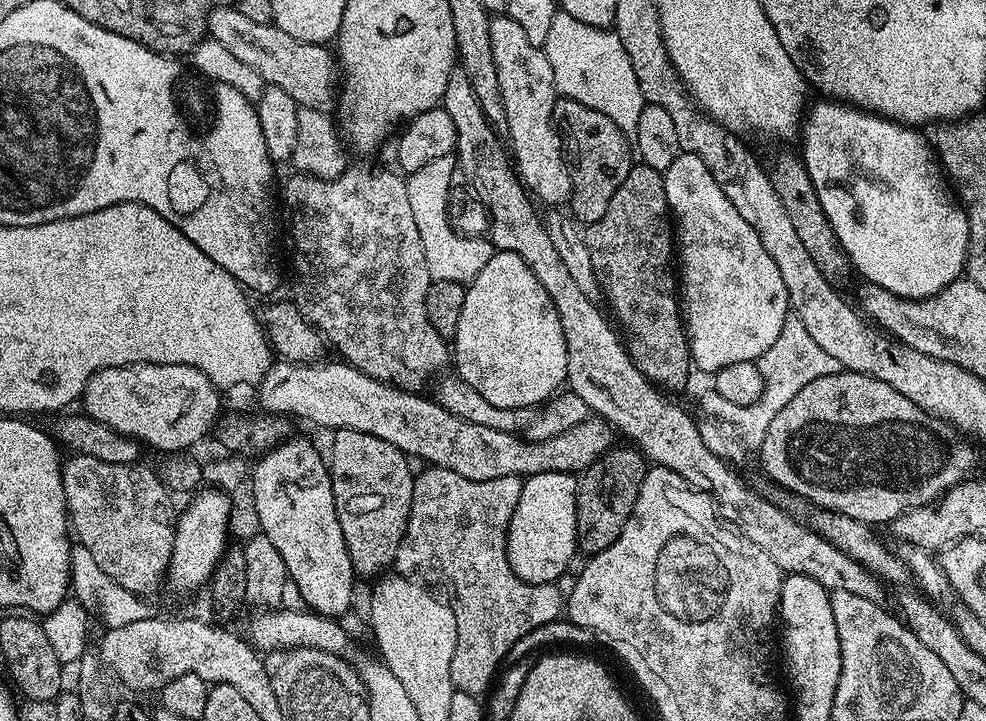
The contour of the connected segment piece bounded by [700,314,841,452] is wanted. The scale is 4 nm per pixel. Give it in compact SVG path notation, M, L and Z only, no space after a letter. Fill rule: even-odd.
M790 314L784 319L782 330L778 330L778 338L774 338L770 350L763 352L756 361L756 369L764 380L764 389L760 401L756 404L738 405L727 402L714 388L708 388L700 396L700 408L704 412L702 414L726 425L741 445L752 452L759 451L770 428L770 422L774 420L774 414L778 414L778 410L782 410L782 406L786 406L786 402L790 402L790 398L794 398L794 394L798 394L802 386L810 386L814 378L841 371L840 363L831 354L826 354L826 350L822 350L822 346L814 342L814 338L810 338L806 326L802 326L795 314Z

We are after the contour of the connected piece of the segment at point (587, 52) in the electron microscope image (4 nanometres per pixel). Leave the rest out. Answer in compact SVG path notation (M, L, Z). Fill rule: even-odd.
M557 14L550 25L546 51L548 71L554 74L557 93L563 99L604 112L606 118L620 128L635 129L646 101L642 90L636 86L630 54L626 54L615 31L586 26L586 22L578 22L571 14Z

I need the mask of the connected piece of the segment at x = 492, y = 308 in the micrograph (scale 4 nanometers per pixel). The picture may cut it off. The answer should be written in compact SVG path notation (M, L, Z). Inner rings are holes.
M496 250L486 266L467 285L462 318L458 318L458 330L454 337L454 368L460 379L474 386L482 398L487 398L493 406L507 408L543 405L557 395L567 381L566 334L562 334L558 310L550 294L542 288L542 282L534 278L534 270L530 270L518 254Z

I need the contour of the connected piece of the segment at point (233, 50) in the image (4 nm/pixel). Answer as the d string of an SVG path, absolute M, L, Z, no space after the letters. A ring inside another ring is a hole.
M236 6L215 8L208 15L207 35L222 42L238 62L257 72L265 85L273 84L278 90L286 90L297 106L326 113L333 111L338 100L338 64L325 45L293 38L274 22L253 22Z

